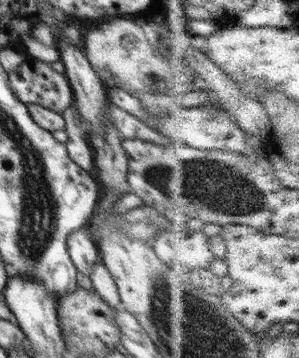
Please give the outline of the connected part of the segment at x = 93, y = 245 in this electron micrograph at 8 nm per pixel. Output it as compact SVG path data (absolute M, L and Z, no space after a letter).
M83 225L67 235L67 248L70 259L77 270L91 276L91 267L100 260L97 241L90 225Z

